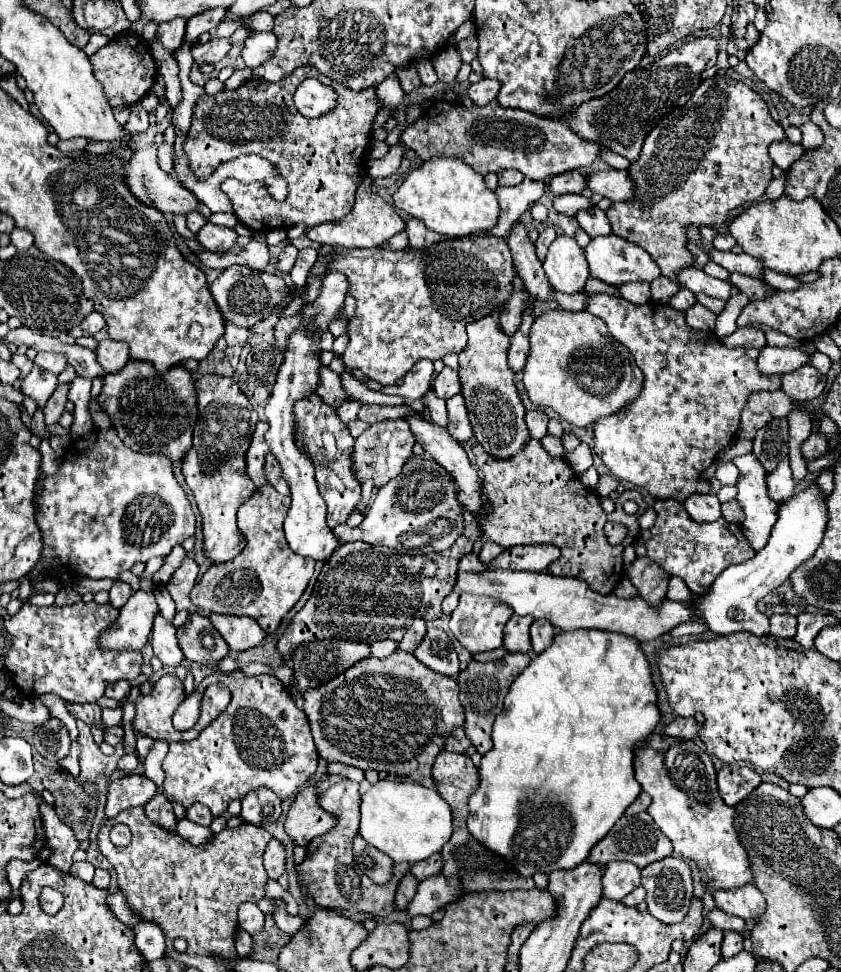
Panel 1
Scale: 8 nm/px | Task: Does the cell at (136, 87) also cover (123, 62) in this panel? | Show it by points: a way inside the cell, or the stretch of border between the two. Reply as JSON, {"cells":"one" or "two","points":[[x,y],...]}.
{"cells":"one","points":[[127,73]]}

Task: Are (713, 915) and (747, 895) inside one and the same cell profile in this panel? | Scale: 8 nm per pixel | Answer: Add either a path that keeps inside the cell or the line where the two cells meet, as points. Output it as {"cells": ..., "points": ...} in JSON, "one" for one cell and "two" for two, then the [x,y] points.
{"cells":"two","points":[[715,907],[720,908],[720,910],[723,910],[724,912],[726,912],[726,914],[737,916],[738,918],[742,918],[742,920],[745,921]]}

